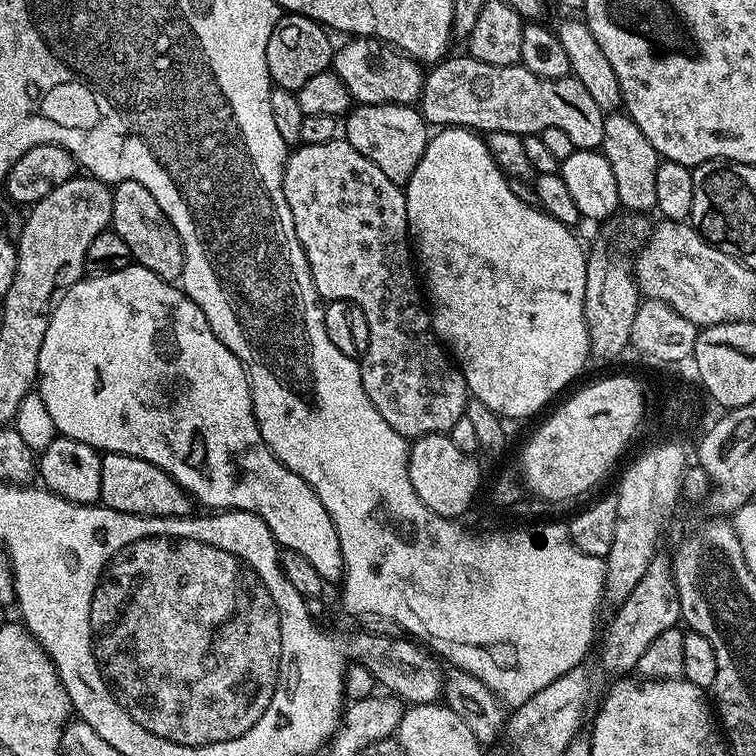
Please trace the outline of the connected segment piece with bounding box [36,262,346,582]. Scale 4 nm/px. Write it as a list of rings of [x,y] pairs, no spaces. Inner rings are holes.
[[[135,262],[110,274],[85,275],[74,286],[70,286],[70,290],[64,292],[52,312],[46,338],[42,338],[42,350],[38,354],[36,378],[42,402],[46,402],[46,410],[50,410],[50,418],[54,418],[54,426],[59,435],[69,436],[78,442],[86,442],[101,453],[126,454],[158,466],[166,474],[170,474],[170,478],[174,478],[174,482],[178,482],[178,486],[193,497],[197,505],[205,504],[208,507],[205,509],[252,512],[255,516],[261,516],[276,539],[277,545],[281,549],[289,548],[302,554],[302,557],[318,570],[318,574],[325,582],[339,581],[343,577],[346,569],[342,558],[342,546],[338,542],[338,530],[334,530],[334,522],[326,506],[322,506],[322,502],[314,495],[312,487],[305,480],[297,478],[268,449],[268,444],[260,433],[260,424],[254,418],[252,392],[248,388],[248,373],[244,371],[244,363],[220,341],[214,330],[210,330],[206,314],[202,314],[200,307],[186,295],[183,287],[158,278],[158,274],[146,270]]]

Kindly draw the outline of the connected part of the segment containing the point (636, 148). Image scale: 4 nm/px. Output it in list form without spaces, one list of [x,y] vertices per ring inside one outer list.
[[[623,110],[609,111],[604,117],[600,148],[610,162],[610,170],[614,170],[621,209],[641,214],[651,213],[658,202],[656,176],[662,157],[656,153],[654,146],[650,146],[650,138],[642,134],[638,122],[634,122],[634,118],[630,118]]]

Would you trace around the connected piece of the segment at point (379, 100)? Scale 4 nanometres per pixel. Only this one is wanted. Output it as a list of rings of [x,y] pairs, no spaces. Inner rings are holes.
[[[368,36],[348,38],[345,44],[335,49],[330,65],[331,71],[346,82],[353,101],[361,104],[406,104],[415,105],[424,89],[425,69],[412,57]]]

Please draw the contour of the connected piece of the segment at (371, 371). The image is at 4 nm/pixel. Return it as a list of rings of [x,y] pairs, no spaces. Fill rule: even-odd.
[[[337,138],[321,144],[300,144],[284,163],[282,190],[286,194],[286,202],[290,206],[290,214],[294,218],[294,230],[298,234],[298,242],[306,254],[308,265],[312,271],[316,293],[321,298],[343,298],[354,302],[360,307],[362,314],[366,314],[366,326],[370,330],[370,338],[366,346],[366,354],[359,361],[359,366],[362,374],[362,386],[366,386],[366,394],[370,394],[370,402],[374,402],[378,414],[382,414],[382,418],[386,418],[386,422],[390,422],[390,426],[394,426],[394,430],[398,430],[398,434],[402,434],[405,438],[451,433],[454,422],[458,422],[458,418],[462,418],[468,411],[470,393],[468,384],[464,380],[464,373],[450,359],[445,345],[441,343],[436,331],[432,329],[432,317],[422,299],[422,284],[418,279],[417,269],[414,267],[414,252],[410,247],[408,235],[404,188],[390,182],[390,178],[386,178],[386,174],[382,174],[382,170],[378,170],[378,166],[374,166],[374,162],[370,162],[370,158],[366,158],[366,154],[358,154],[358,150],[354,150],[354,146],[350,146],[347,140]]]

